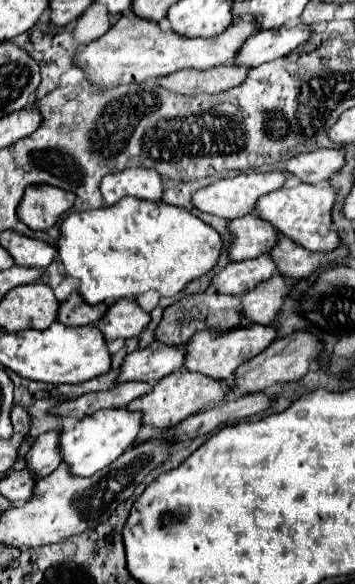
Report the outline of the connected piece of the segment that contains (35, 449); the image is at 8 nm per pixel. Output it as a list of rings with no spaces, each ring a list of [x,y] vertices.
[[[49,431],[39,435],[31,445],[31,449],[27,451],[25,455],[27,471],[31,471],[35,479],[47,477],[51,475],[51,471],[59,467],[61,461],[57,461],[57,435],[59,431]]]

